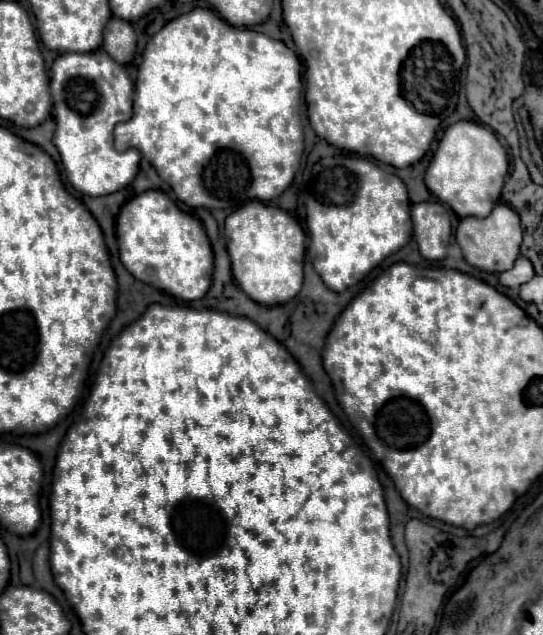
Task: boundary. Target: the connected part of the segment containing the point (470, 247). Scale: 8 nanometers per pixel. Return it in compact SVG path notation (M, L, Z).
M496 204L486 218L476 218L476 216L462 218L456 228L456 242L462 248L466 262L472 264L474 268L496 274L510 270L520 254L520 244L522 244L520 216L510 206Z

